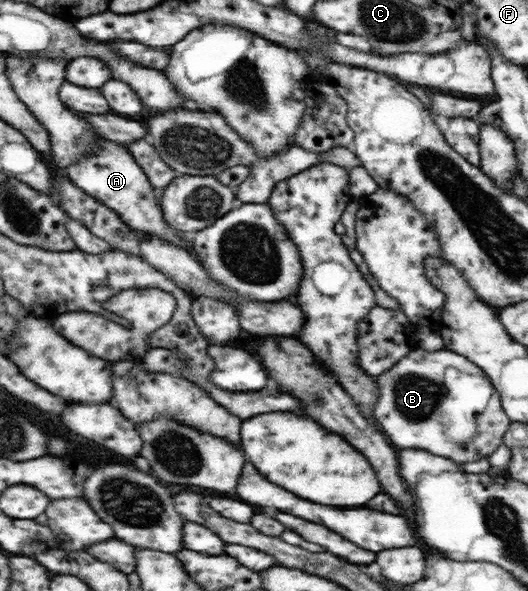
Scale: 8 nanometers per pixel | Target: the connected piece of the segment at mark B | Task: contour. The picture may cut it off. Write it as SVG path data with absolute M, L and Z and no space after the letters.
M414 346L406 356L394 364L382 375L375 376L379 384L380 403L376 403L376 425L384 427L384 433L398 447L410 449L426 449L434 455L442 455L460 465L471 464L482 458L488 458L503 445L510 418L500 407L498 395L494 395L494 387L490 379L472 360L459 352L442 348L426 351Z

